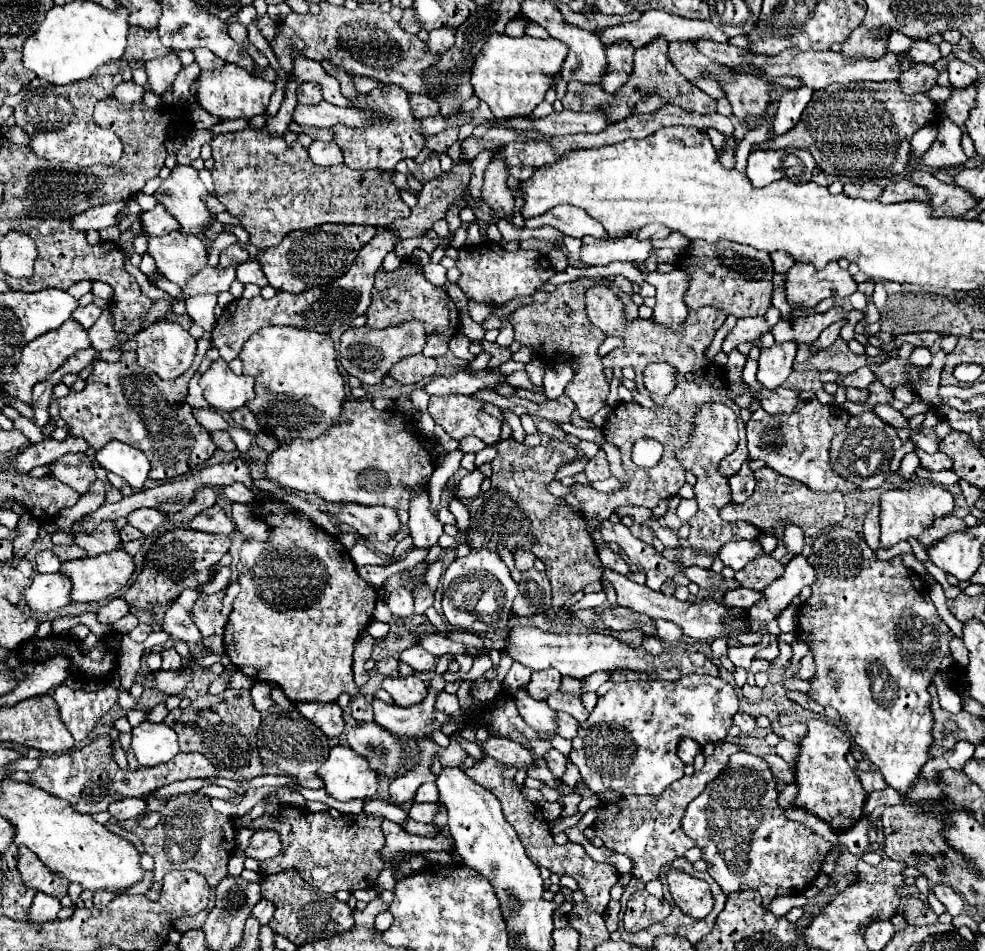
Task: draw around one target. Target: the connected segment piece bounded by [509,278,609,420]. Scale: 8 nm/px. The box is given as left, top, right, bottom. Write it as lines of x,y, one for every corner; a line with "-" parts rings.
579,278
575,282
567,282
557,286
557,290
543,304
531,304
515,310
509,316
509,322
515,330
515,340
521,346
531,348
535,354
543,352
559,352
557,362
575,366
575,376
567,384
565,394
577,404
577,412
581,418
589,420
595,412
605,406
605,398
609,394
609,382
603,374
603,364
599,356
599,346
605,340
605,334
593,326
585,314
584,296
589,288
587,278

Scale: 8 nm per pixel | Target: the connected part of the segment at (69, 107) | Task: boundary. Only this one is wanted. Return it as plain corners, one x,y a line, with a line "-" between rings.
101,76
95,84
93,80
81,80
79,84
67,84
67,86
53,86
43,84
39,88
33,88
25,94
23,102
15,106
13,116
19,128
25,130
25,134
31,138
29,148
35,152
35,156
45,160
57,160
57,162
71,162
79,166
91,166
91,164
115,164
121,156
121,140
113,134
103,130
93,122
93,106
109,98
117,84
121,84
121,76

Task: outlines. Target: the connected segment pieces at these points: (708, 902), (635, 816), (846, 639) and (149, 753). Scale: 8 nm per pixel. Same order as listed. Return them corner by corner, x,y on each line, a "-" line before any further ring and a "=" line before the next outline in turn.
669,868
667,870
669,892
675,904
689,916
701,920
713,910
713,894
705,880
699,880
685,870
=
723,740
715,746
715,752
707,758
705,768
697,770
691,776
683,776
675,780
661,796
621,796
619,802
599,804
597,818
593,822
595,834
605,842
605,846
613,852
627,854
633,860
631,874
643,882
655,880
663,866
667,866
677,856
683,856
689,848
695,848
695,840
687,838
681,828
681,818
693,798
697,798
711,780
719,776
719,772
729,764
733,752
741,752
743,746
735,740
=
835,526
835,528
827,530
827,532
823,532
821,536
815,536
815,538
813,538
813,544
811,544
811,550
813,550
813,552
807,556
807,562
815,568
815,576
817,576
817,578
815,578
815,582
811,584
811,598
809,598
807,602
803,602
801,608
799,608
799,612
797,612
797,622
799,622
799,624
797,624
797,630
795,630
795,636
797,636
801,642
805,642
805,644
809,646
809,650
813,652
813,656
815,656
815,676
809,680
809,684
811,684
809,696
811,696
815,702
819,702
821,706
831,706
831,708
835,708
835,710
841,714
841,718
843,718
843,722
847,724
847,728
849,728
849,732
851,732
855,744
857,744
857,746
863,750
863,754
879,768
879,772
883,774
883,778
885,778
885,782
887,782
889,786
897,788
899,792
907,792
907,790
909,790
909,800
911,800
911,802
925,802
925,800
927,800
927,802
935,802
935,800
943,798
941,792
939,792
937,778
935,778
935,780
929,780
929,782
917,782
913,788
909,788
909,784
913,784
913,782
917,780
921,766
929,760
927,750
929,750
929,744
933,742
933,738
931,738
931,722
933,722
933,716
931,716
931,710
929,710
931,696
929,696
929,692
927,692
927,686
931,684
933,674
937,672
941,660
949,654
949,640
953,638
951,628
949,628
949,626
943,622
943,618
937,614
937,608
933,606
933,602
931,602
931,598
929,598
929,584
927,584
927,582
923,580
923,576
919,576
917,572
905,568
905,566
901,564
899,556
897,556
897,558
891,558
891,560
879,560
879,558
875,556
875,552
867,546
865,538
863,538
859,532
849,530
849,528
843,528
843,526
=
141,722
133,728
131,746
141,766
155,766
179,754
177,734
173,728
167,728
167,724

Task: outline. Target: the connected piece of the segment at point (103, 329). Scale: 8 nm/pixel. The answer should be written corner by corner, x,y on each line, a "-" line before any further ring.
105,308
101,312
101,316
97,318
97,322
89,328
89,340
91,340
91,346
97,348
97,350
135,350
135,340
129,340
125,344
121,344
115,336
115,330
113,330
113,316
109,312
109,308

